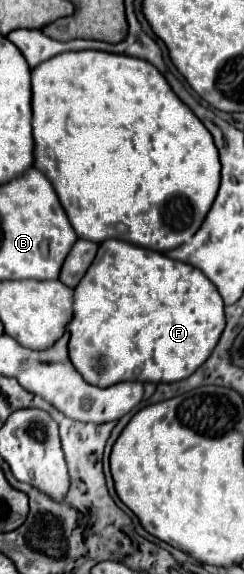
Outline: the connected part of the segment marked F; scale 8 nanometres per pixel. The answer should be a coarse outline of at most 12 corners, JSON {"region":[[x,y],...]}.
{"region":[[104,240],[74,288],[82,378],[178,382],[226,328],[190,264]]}

